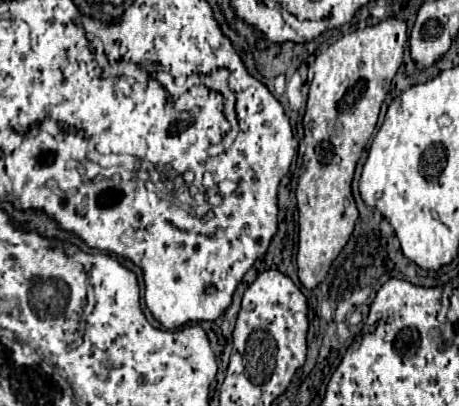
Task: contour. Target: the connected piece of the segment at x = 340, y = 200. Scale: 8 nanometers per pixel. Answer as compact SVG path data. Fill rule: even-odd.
M389 17L377 25L343 35L315 59L315 77L309 87L307 111L303 117L307 149L295 191L299 207L297 265L299 279L307 289L317 287L325 279L329 265L347 245L359 219L351 195L355 165L375 131L381 103L403 63L405 43L407 23Z

